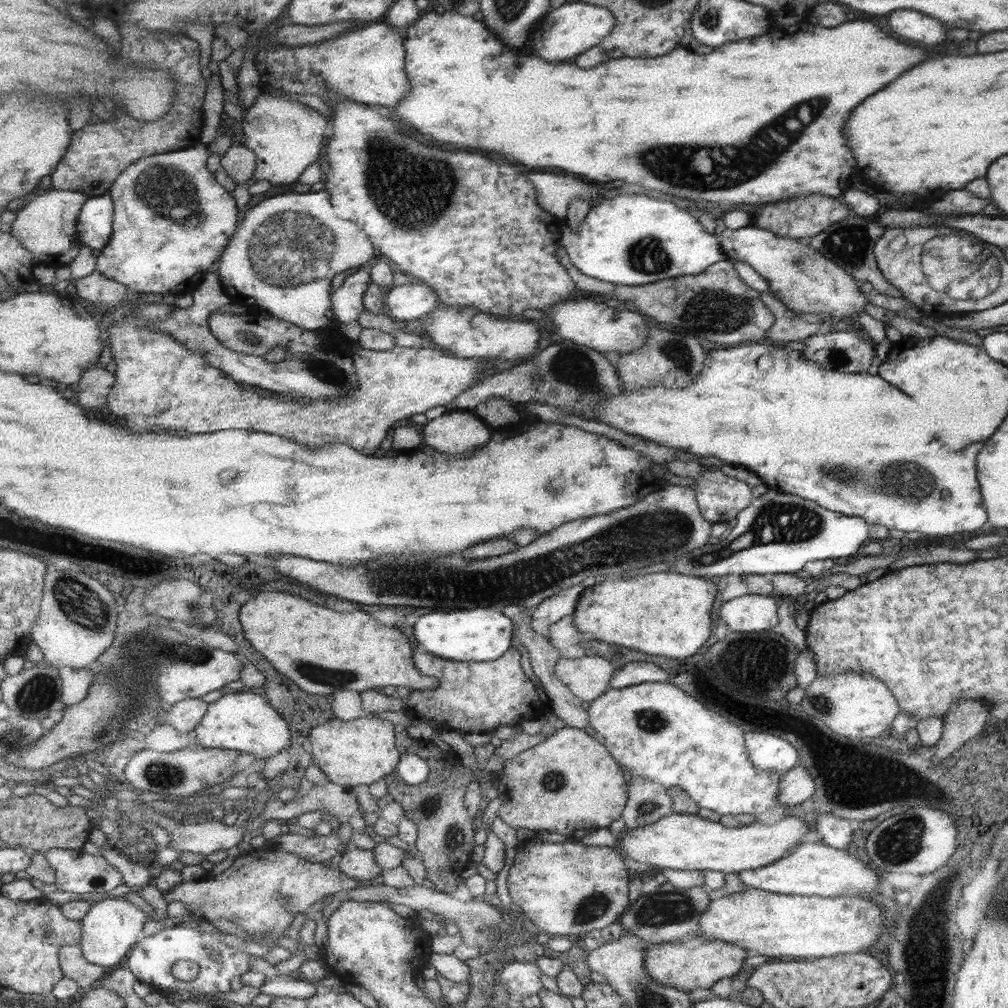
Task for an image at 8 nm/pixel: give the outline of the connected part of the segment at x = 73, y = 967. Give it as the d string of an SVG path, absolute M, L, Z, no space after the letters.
M80 944L61 948L60 962L64 977L75 980L85 991L98 986L100 980L109 972L105 967L87 961Z

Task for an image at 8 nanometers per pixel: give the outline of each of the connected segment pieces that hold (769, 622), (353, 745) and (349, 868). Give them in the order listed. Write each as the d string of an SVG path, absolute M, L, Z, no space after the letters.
M744 594L721 605L719 618L733 632L759 632L777 624L775 600L769 595Z
M368 714L351 722L331 718L323 725L314 727L311 742L311 753L318 768L331 782L347 787L362 784L371 786L385 779L387 775L396 772L402 757L402 752L396 745L396 726L375 714Z
M360 848L344 853L338 858L337 866L349 878L359 881L378 880L383 871L375 860L374 852Z

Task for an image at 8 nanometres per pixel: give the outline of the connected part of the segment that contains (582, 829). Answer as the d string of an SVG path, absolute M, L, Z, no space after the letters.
M571 727L557 729L539 744L516 754L503 764L503 768L494 777L494 786L502 800L496 816L501 817L506 826L557 832L566 836L567 840L574 841L581 840L583 836L599 828L608 828L613 820L620 817L628 800L625 774L620 764L613 760L613 756L603 744L595 742L595 738L589 738L585 730Z

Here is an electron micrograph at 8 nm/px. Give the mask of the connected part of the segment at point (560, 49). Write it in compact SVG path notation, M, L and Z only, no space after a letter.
M581 2L563 3L559 8L549 12L545 16L541 27L537 29L532 38L533 46L529 49L534 56L553 62L553 60L565 60L569 62L581 53L588 51L587 48L595 47L605 38L615 24L612 12L601 6L585 4Z

